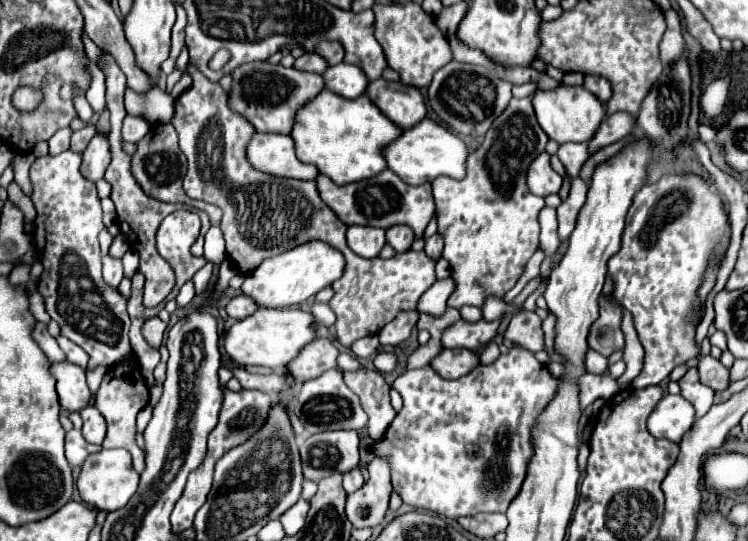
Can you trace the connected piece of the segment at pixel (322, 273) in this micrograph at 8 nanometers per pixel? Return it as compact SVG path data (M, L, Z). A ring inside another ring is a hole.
M309 241L299 247L293 247L277 257L265 259L251 275L243 281L243 293L253 297L259 307L295 307L305 303L309 297L315 297L321 289L329 287L343 275L345 259L343 255L323 241Z

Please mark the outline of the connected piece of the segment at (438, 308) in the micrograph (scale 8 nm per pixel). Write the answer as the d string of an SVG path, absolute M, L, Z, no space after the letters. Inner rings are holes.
M451 277L447 279L437 279L423 295L421 301L417 301L417 311L419 313L429 313L429 315L441 315L447 307L449 293L455 291L455 281Z

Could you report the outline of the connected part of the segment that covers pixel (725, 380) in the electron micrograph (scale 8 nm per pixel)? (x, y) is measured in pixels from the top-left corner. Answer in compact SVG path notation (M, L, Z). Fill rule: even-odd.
M701 355L699 363L699 377L705 385L709 385L715 391L723 391L729 387L729 369L721 365L719 359L711 357L711 355Z

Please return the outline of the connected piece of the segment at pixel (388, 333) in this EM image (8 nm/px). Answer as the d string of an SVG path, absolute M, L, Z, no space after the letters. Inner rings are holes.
M401 311L397 319L393 319L389 325L385 325L379 331L379 341L385 347L399 347L403 341L407 341L411 329L415 327L419 319L417 311Z

